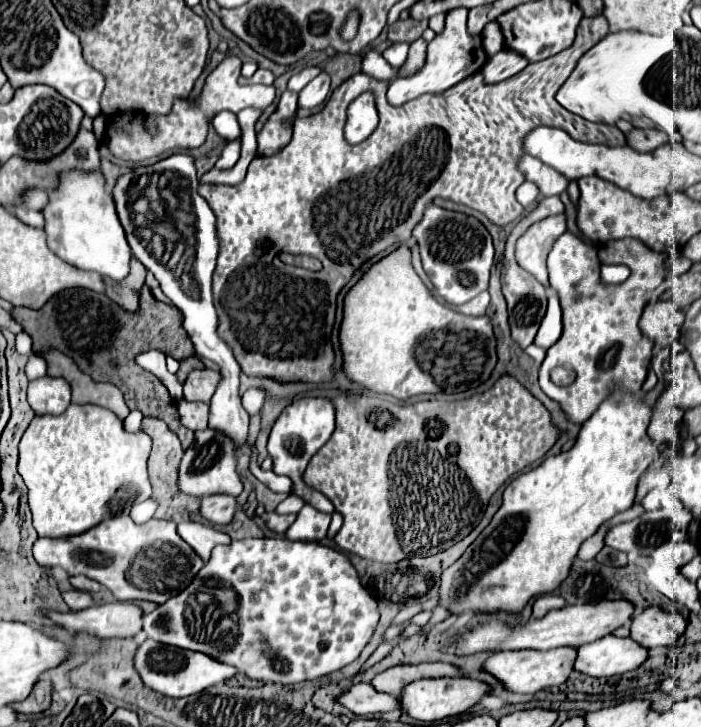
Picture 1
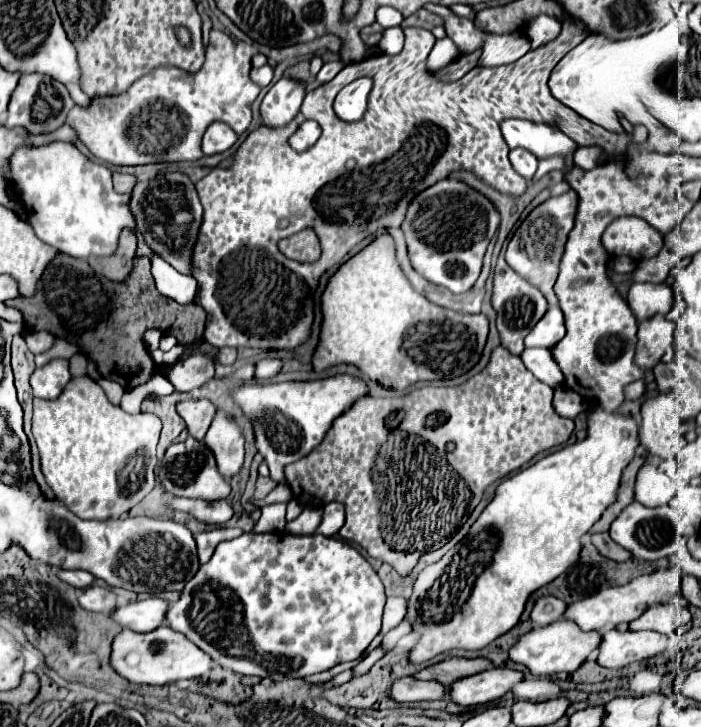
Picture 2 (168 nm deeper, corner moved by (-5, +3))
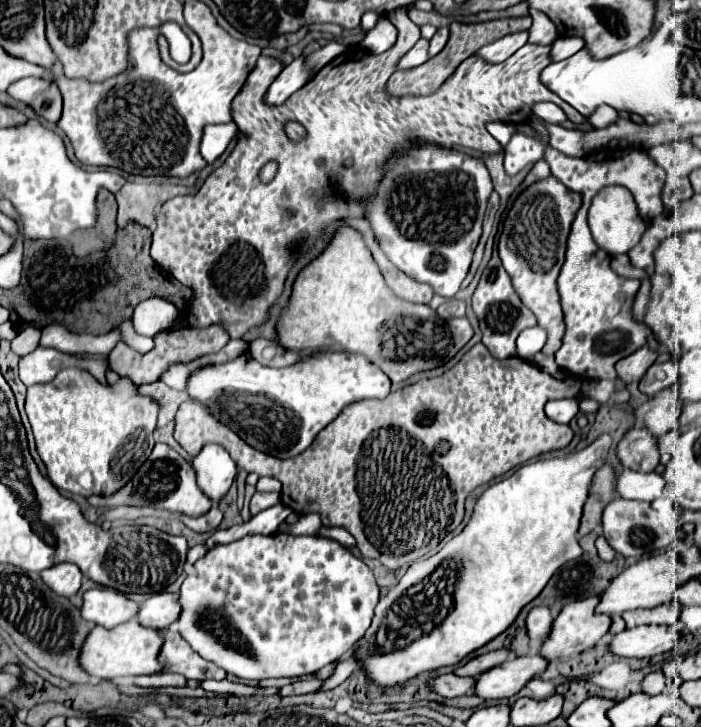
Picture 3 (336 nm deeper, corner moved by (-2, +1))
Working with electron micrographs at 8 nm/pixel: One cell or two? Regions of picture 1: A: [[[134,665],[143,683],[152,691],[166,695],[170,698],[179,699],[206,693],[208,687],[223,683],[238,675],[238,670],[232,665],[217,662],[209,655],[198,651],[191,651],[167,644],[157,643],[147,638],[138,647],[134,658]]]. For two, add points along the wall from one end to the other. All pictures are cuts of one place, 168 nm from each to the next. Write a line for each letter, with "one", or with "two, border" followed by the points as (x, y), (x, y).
A: one

